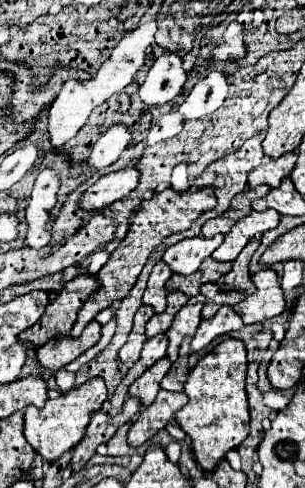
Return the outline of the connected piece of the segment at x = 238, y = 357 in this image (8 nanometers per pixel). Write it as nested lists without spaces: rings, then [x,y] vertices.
[[[226,339],[218,343],[208,355],[204,355],[196,367],[188,373],[188,381],[184,385],[184,393],[188,395],[188,403],[176,413],[176,423],[184,429],[184,433],[192,439],[192,451],[196,457],[196,463],[206,471],[214,469],[220,459],[224,459],[226,451],[236,449],[246,437],[248,437],[248,399],[246,399],[246,389],[244,389],[244,379],[246,379],[246,349],[244,343],[238,339]]]

